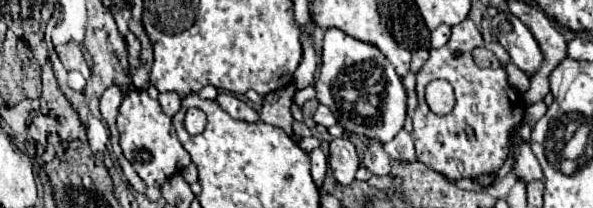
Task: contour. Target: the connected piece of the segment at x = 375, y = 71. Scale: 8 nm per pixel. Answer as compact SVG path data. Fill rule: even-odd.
M329 28L323 40L323 64L315 82L317 100L331 108L349 134L389 142L405 122L407 92L389 60L371 44L351 38L339 28Z

